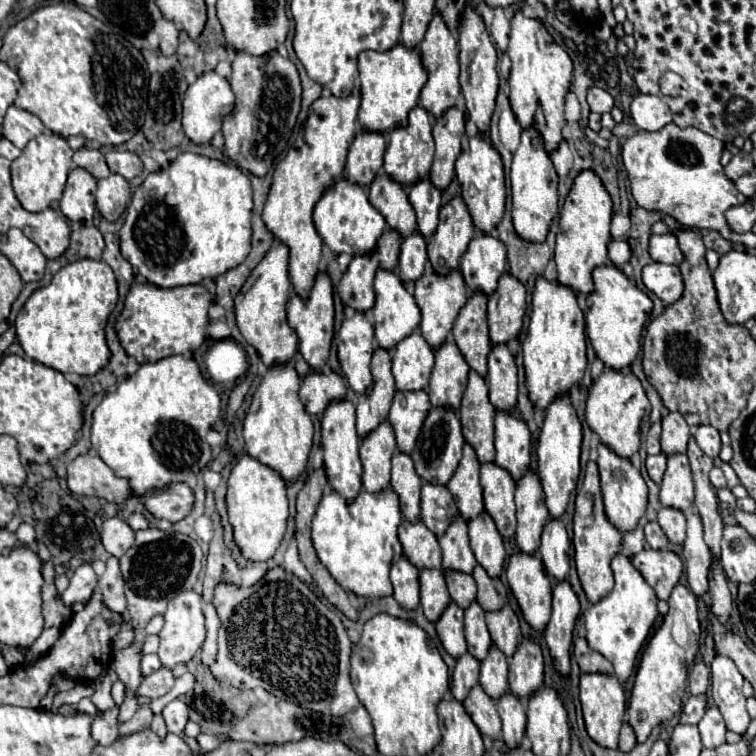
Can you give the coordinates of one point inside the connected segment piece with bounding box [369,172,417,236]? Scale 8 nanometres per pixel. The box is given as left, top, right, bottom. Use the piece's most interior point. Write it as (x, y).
(389, 197)

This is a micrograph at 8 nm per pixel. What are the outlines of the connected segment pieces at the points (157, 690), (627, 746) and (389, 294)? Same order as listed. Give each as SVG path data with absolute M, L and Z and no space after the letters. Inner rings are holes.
M155 670L155 674L149 674L143 684L139 686L137 690L137 696L143 694L143 696L149 696L149 698L159 698L163 694L167 694L175 684L175 676L171 670Z
M625 722L625 724L623 724L623 728L621 728L619 750L627 752L627 750L631 750L631 748L635 746L635 742L637 742L637 738L635 738L635 730L631 730L631 724L629 724L629 722Z
M387 268L377 270L375 294L377 294L375 308L373 308L373 312L375 312L375 340L379 342L379 346L389 350L419 326L421 310L419 310L413 294L409 294L403 280L393 270L387 270Z

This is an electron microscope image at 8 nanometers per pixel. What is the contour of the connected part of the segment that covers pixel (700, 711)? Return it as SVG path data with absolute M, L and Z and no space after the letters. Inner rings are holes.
M689 696L687 702L683 704L679 722L681 724L699 724L699 720L705 714L705 706L707 706L707 698L705 696Z

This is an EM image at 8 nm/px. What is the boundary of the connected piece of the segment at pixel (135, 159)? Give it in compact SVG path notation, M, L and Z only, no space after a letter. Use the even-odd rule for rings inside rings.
M109 150L105 154L105 160L107 160L109 170L115 174L121 174L125 180L139 176L143 170L139 156L133 152L127 152L127 150Z

